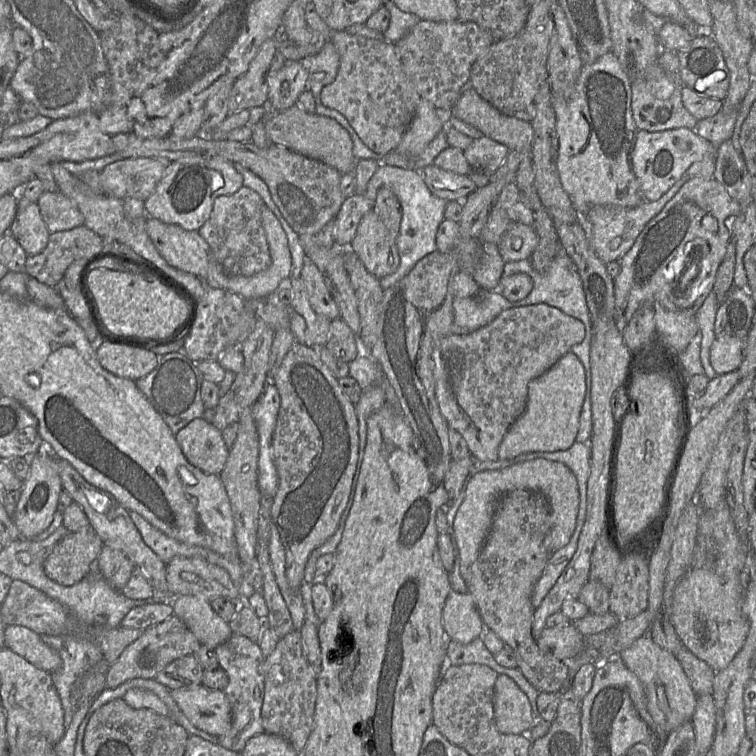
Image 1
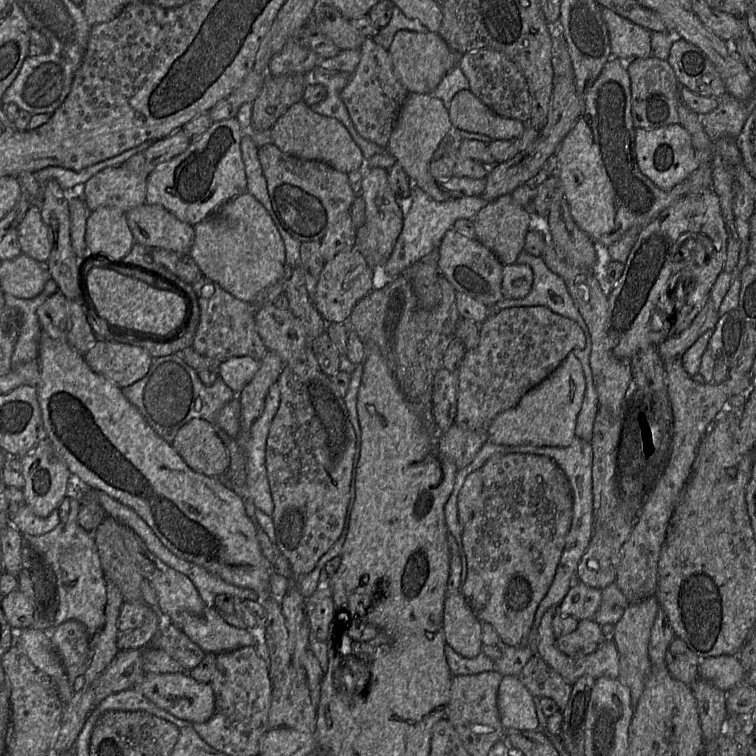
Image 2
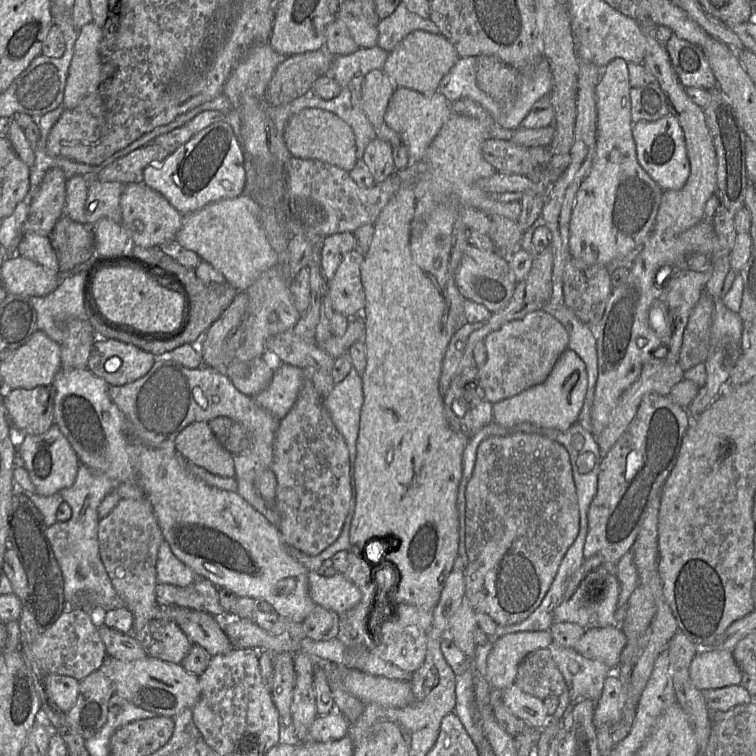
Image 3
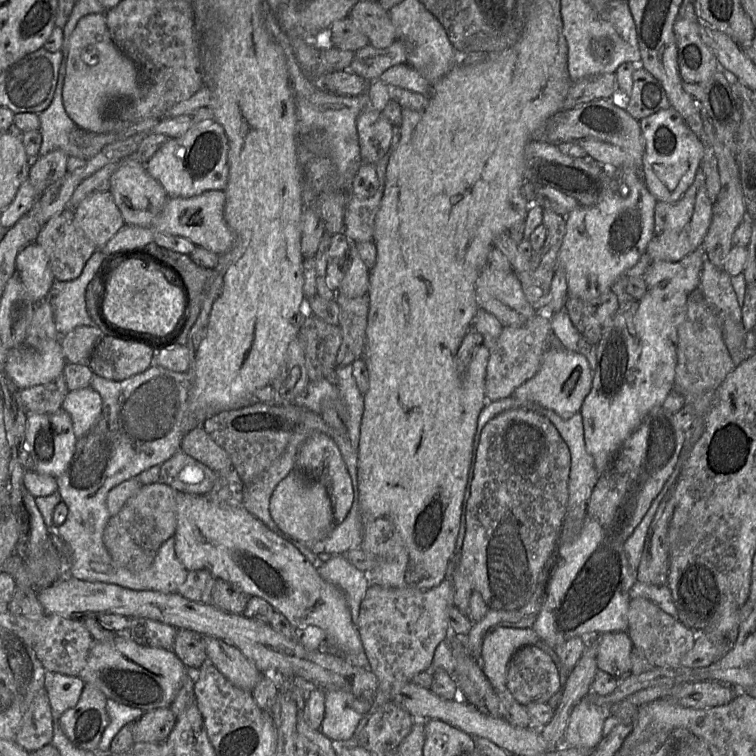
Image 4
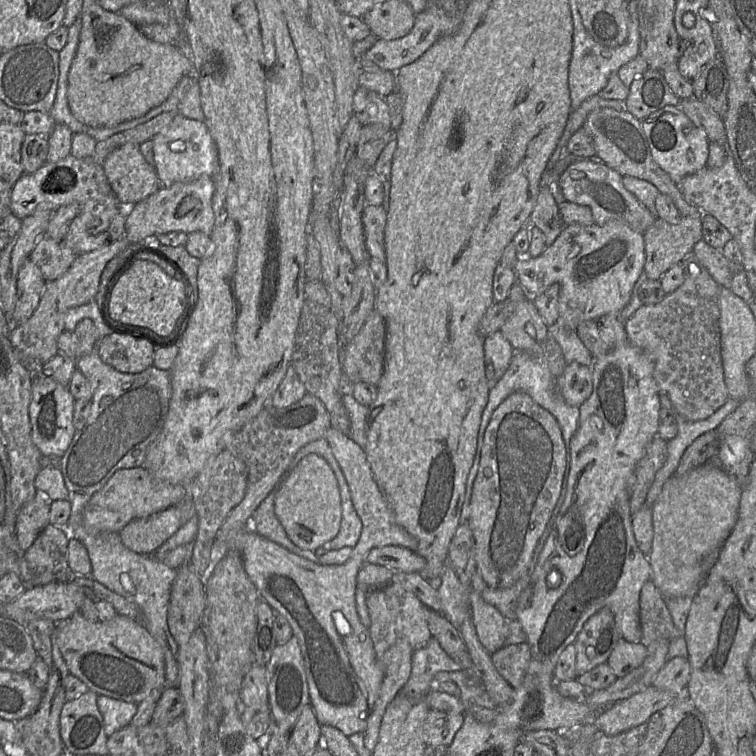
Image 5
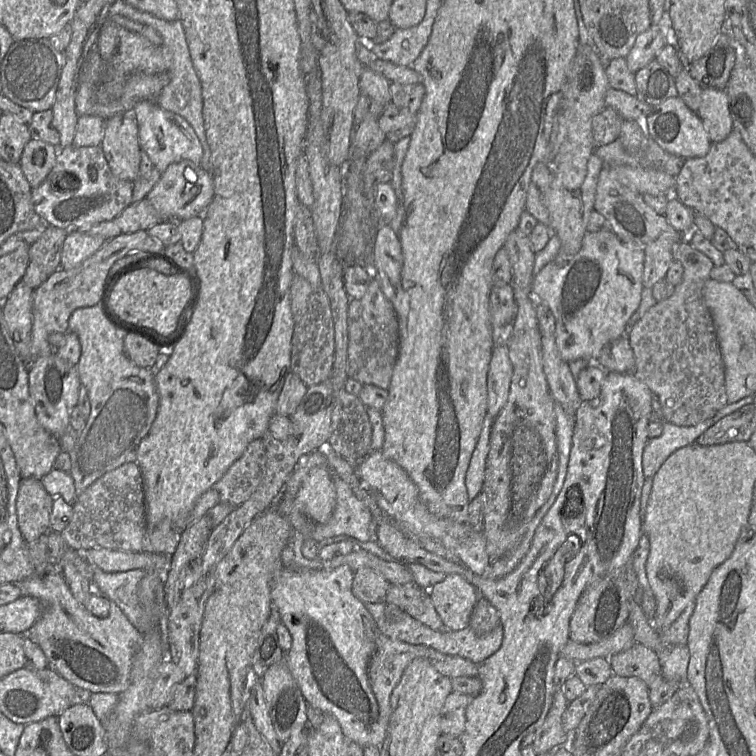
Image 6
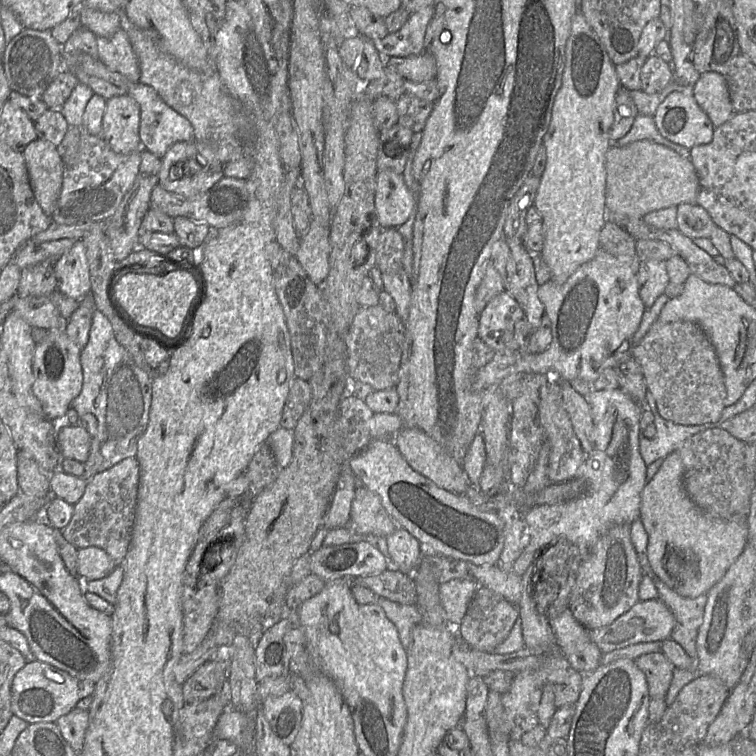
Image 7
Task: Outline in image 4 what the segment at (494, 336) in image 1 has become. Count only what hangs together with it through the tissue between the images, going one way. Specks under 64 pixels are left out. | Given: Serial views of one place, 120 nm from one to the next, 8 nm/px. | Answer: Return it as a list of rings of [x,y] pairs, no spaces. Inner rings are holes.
[[[537,313],[519,327],[503,327],[500,336],[488,348],[489,359],[485,377],[487,401],[497,401],[511,396],[516,388],[535,376],[544,353],[550,347],[551,335],[550,318],[545,313]]]

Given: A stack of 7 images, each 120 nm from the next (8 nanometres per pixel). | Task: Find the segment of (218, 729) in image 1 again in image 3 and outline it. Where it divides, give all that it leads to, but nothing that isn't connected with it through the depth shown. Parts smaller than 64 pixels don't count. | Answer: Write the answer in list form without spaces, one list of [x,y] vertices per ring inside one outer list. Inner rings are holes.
[[[107,656],[99,669],[111,680],[118,696],[160,716],[173,718],[183,710],[193,708],[200,698],[199,677],[186,671],[182,664],[151,656],[135,661]]]

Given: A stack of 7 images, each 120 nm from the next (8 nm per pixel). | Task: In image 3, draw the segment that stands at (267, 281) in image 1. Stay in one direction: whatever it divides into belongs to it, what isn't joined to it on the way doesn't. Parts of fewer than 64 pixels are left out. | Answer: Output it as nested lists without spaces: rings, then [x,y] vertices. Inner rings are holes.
[[[247,194],[221,199],[183,215],[176,239],[210,263],[238,292],[244,292],[264,271],[279,262],[279,255],[266,237],[260,214],[261,207]]]

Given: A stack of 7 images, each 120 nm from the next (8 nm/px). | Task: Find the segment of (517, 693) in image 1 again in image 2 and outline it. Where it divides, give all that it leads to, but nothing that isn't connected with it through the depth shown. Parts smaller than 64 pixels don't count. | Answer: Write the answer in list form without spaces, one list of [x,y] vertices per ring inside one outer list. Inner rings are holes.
[[[503,676],[498,689],[498,708],[505,729],[538,730],[534,697],[517,676]]]

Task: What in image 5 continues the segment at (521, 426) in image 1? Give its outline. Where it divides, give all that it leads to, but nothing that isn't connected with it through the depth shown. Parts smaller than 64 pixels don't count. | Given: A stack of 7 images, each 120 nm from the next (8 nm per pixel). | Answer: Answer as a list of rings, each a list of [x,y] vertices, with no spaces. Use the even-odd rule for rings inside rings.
[[[577,362],[566,364],[557,385],[564,400],[579,407],[592,393],[592,368]]]

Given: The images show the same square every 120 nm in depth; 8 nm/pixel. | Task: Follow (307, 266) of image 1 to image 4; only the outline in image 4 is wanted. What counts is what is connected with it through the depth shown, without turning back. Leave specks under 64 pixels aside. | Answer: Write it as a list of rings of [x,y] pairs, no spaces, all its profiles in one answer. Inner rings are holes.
[[[350,241],[347,251],[347,269],[337,293],[355,298],[367,294],[368,289],[369,269],[361,259],[355,241]]]

